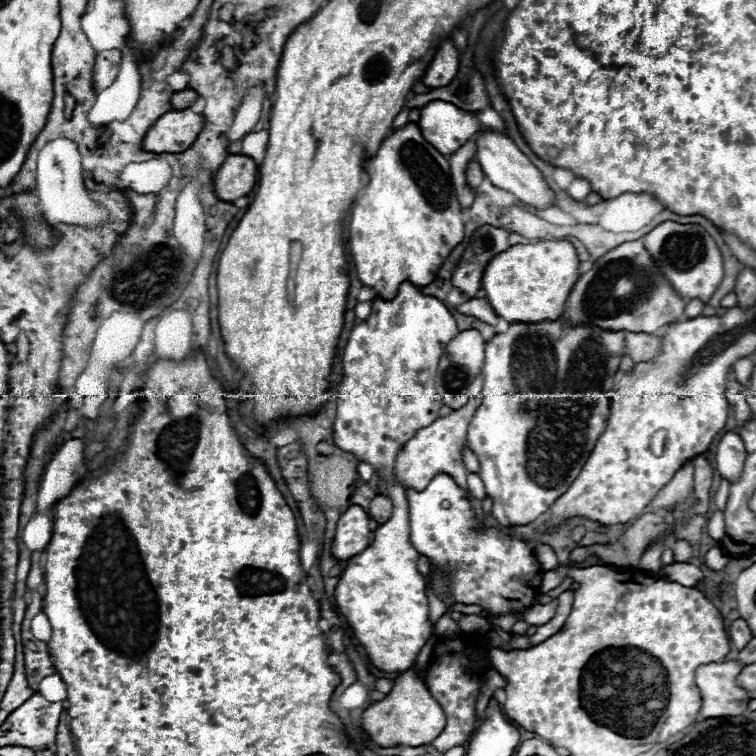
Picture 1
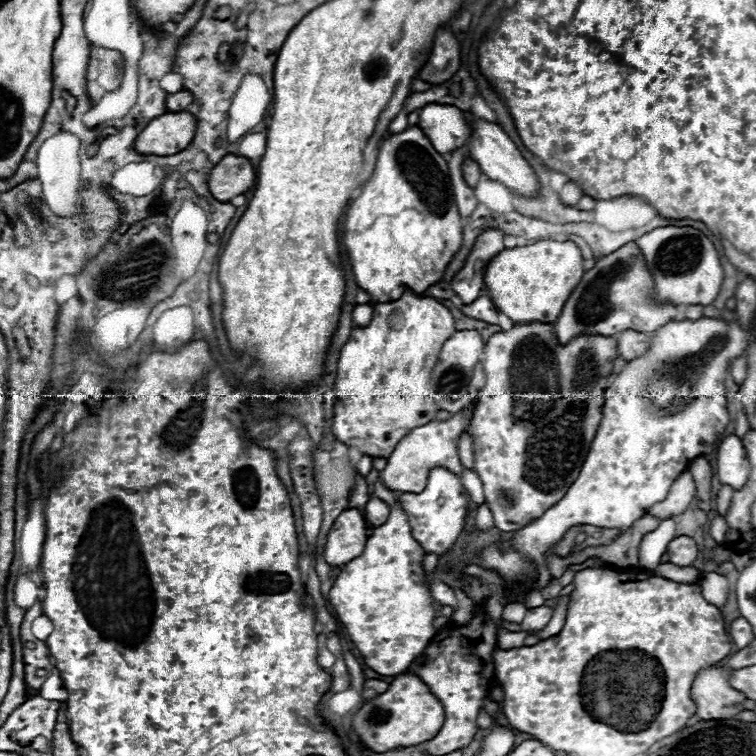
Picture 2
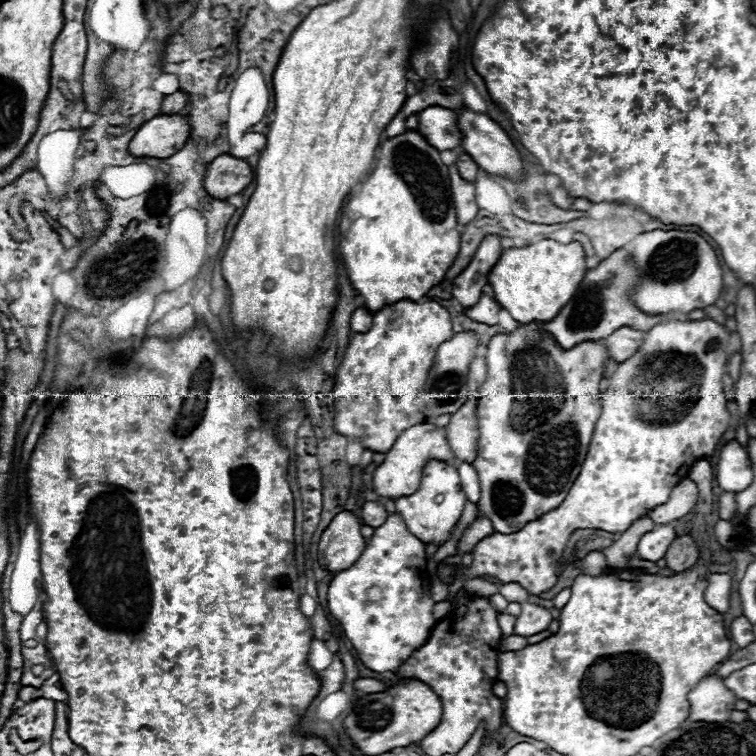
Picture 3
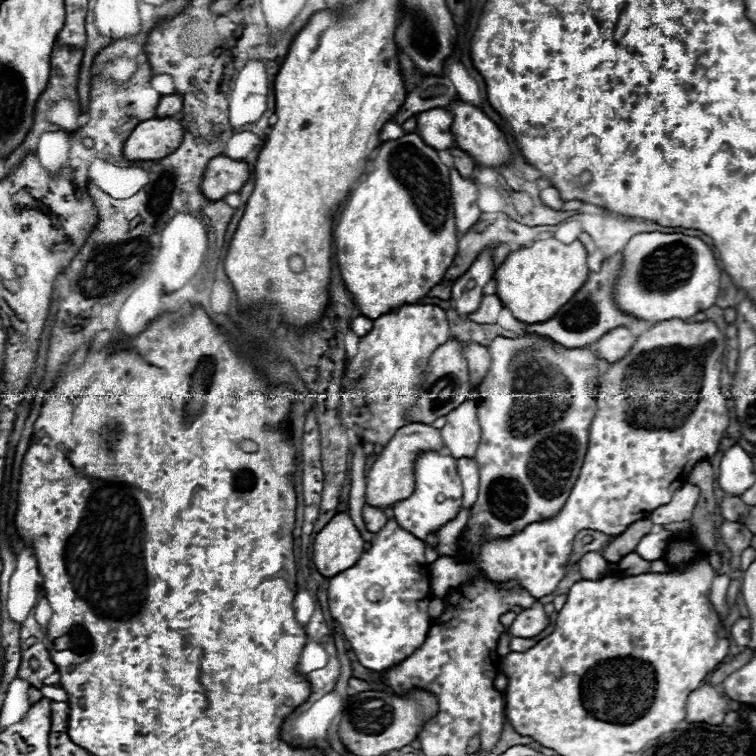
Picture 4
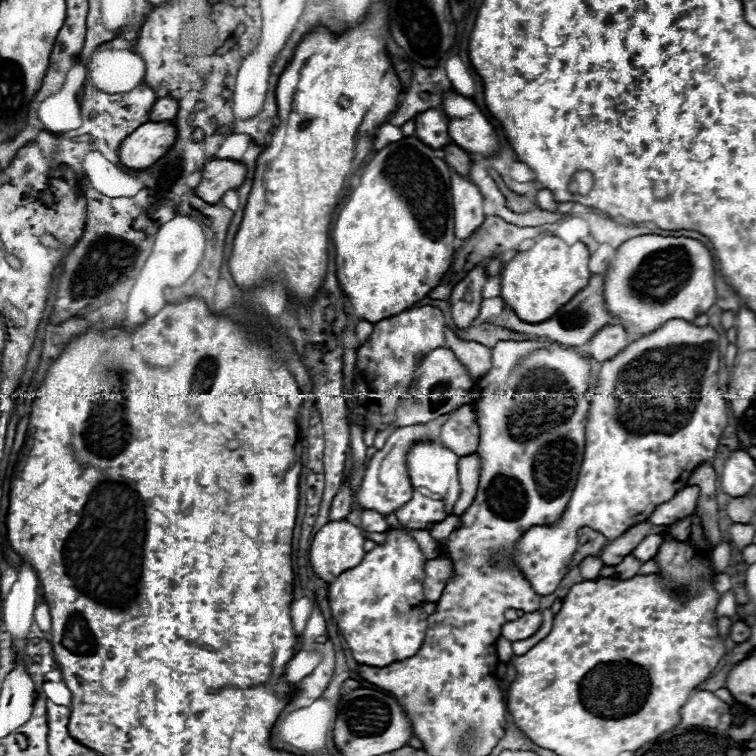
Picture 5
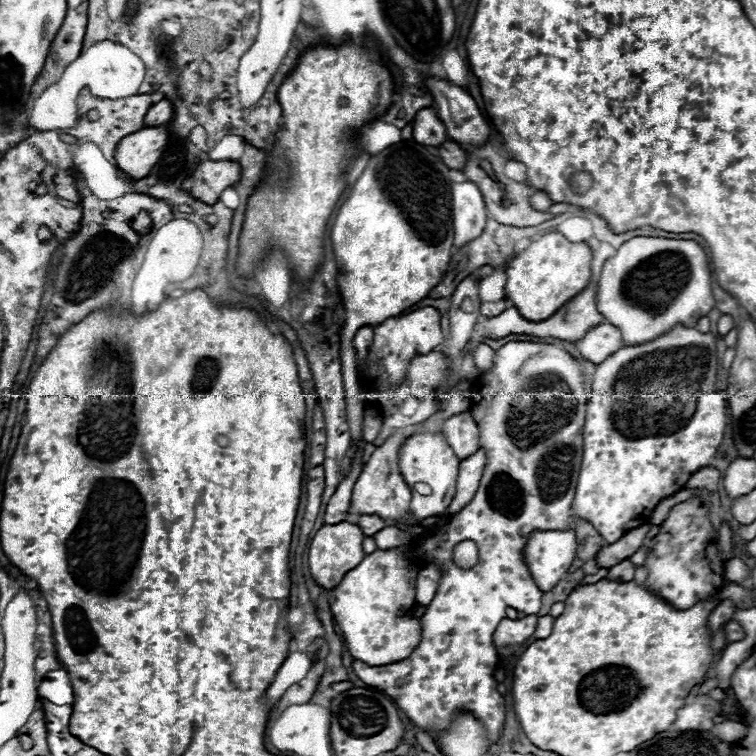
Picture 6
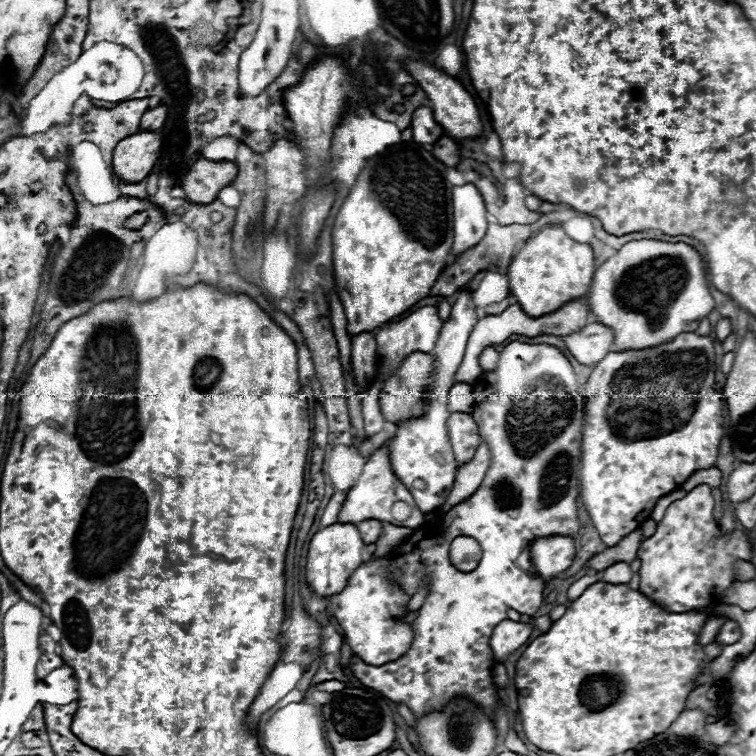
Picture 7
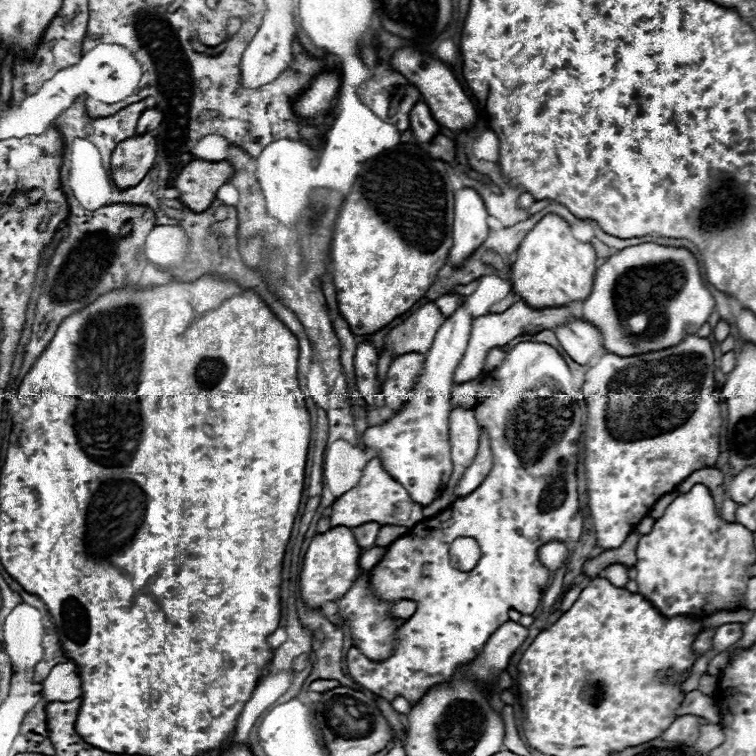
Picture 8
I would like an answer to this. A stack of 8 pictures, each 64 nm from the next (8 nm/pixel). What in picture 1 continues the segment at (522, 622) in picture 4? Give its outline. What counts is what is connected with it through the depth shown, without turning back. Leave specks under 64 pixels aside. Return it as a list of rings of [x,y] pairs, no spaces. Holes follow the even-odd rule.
[[[552,600],[550,604],[536,604],[536,606],[532,606],[532,608],[524,614],[524,620],[526,620],[530,626],[542,626],[542,624],[546,624],[548,620],[554,618],[556,608],[558,608],[558,600]]]

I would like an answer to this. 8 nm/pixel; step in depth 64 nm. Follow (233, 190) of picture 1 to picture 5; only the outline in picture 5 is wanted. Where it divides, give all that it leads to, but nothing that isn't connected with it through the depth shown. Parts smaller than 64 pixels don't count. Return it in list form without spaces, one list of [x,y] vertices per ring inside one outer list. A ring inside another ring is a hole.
[[[214,158],[204,164],[202,180],[196,186],[196,194],[208,202],[216,204],[228,190],[236,190],[246,180],[246,166],[234,160]]]

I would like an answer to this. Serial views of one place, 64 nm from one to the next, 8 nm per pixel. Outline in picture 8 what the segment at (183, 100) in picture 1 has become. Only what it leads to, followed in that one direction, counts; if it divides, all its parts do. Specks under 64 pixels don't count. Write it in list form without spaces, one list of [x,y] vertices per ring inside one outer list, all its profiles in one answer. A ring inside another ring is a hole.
[[[152,108],[152,110],[146,110],[140,120],[138,120],[138,126],[136,126],[136,134],[146,134],[146,132],[154,132],[158,126],[162,124],[162,110],[158,108]]]

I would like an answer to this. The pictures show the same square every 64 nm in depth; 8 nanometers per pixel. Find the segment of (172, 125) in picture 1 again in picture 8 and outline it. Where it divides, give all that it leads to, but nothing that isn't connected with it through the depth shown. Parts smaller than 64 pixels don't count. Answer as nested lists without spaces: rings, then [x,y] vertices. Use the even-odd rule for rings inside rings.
[[[136,134],[122,140],[110,158],[110,174],[118,188],[136,186],[152,168],[158,142],[152,134]]]

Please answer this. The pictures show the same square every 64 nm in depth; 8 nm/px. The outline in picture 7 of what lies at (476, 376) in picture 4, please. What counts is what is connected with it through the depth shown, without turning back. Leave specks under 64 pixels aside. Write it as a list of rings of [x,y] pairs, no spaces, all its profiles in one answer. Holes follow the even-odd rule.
[[[492,346],[484,348],[480,354],[480,368],[482,370],[494,370],[496,362],[498,362],[498,352]]]

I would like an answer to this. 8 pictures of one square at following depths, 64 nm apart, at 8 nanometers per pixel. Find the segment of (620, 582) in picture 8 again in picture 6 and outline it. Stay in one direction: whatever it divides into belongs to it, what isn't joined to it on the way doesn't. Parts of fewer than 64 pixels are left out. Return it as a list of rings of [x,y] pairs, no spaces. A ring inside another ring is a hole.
[[[630,558],[622,560],[620,564],[608,568],[608,580],[618,580],[618,582],[630,582],[634,578],[634,570],[636,566],[630,562]]]

